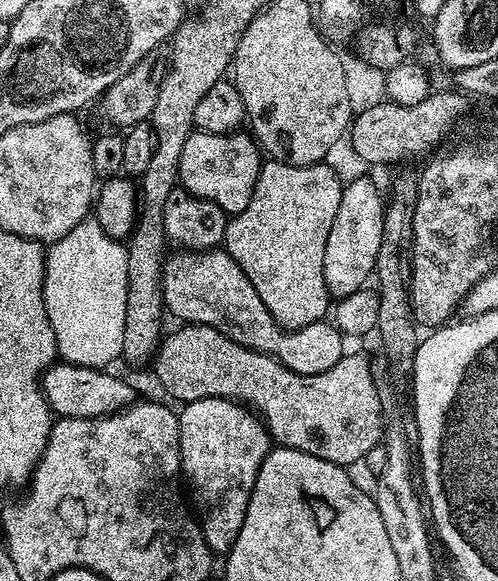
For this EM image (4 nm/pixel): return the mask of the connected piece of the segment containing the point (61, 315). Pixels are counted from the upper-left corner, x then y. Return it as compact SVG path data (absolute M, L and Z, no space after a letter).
M94 218L82 221L70 234L47 245L44 305L61 361L103 369L111 360L121 359L127 308L127 258L127 247L108 237Z

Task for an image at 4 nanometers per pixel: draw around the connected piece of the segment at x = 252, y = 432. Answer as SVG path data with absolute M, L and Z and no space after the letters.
M208 396L190 401L183 405L182 411L182 476L188 480L200 492L208 492L208 524L206 520L206 535L208 543L213 546L230 546L238 538L238 530L242 530L242 522L246 522L246 506L250 502L250 494L254 490L254 482L258 478L258 470L262 462L268 457L270 451L270 435L268 429L262 423L261 417L251 407L237 402L235 399L225 399L222 396Z

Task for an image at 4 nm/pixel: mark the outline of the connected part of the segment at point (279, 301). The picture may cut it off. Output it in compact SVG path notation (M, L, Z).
M265 161L260 167L249 205L233 215L224 228L223 250L245 272L278 328L289 333L323 321L330 312L330 295L323 278L323 255L330 228L338 214L344 184L326 165L324 162L292 165L287 161Z

